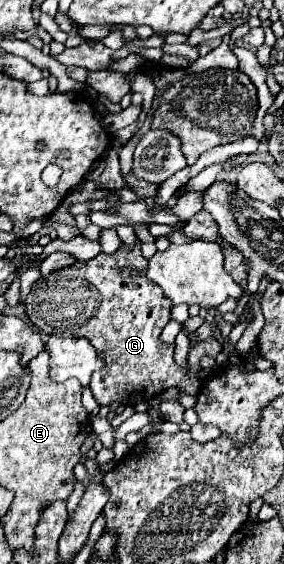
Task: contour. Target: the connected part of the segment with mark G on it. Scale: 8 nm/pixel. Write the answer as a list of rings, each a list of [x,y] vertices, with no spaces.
[[[141,240],[135,242],[133,248],[127,248],[125,244],[119,246],[113,254],[99,254],[87,262],[75,262],[73,266],[67,266],[63,270],[57,270],[55,274],[49,274],[47,278],[39,278],[31,294],[27,296],[27,316],[29,320],[41,328],[47,334],[59,334],[59,336],[85,336],[91,340],[95,350],[107,358],[107,366],[91,376],[91,392],[95,400],[103,406],[111,402],[129,404],[135,406],[139,402],[149,402],[151,398],[159,396],[171,386],[181,386],[183,392],[195,396],[199,393],[201,379],[194,376],[185,376],[185,368],[177,368],[173,362],[173,346],[161,342],[161,330],[169,322],[171,316],[171,300],[163,296],[159,286],[149,282],[143,276],[127,274],[125,268],[136,267],[138,270],[146,270],[147,259],[141,253]]]

